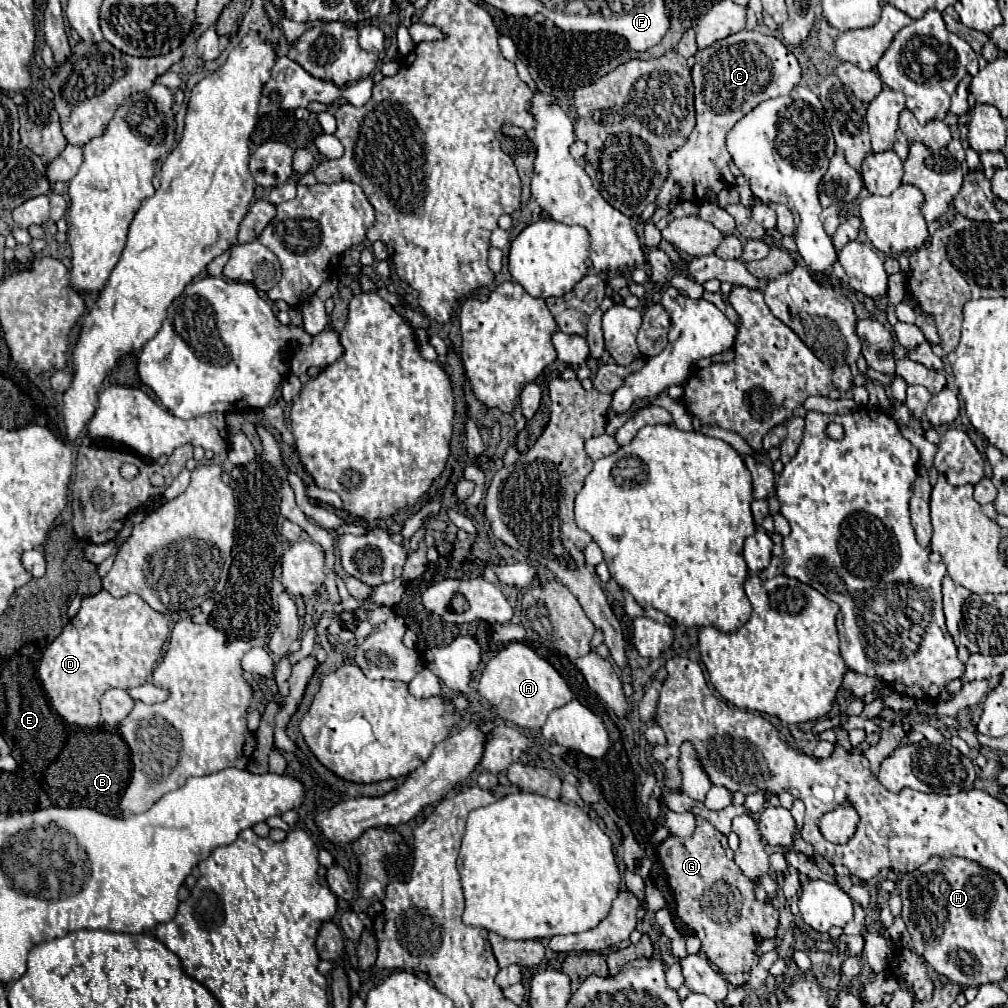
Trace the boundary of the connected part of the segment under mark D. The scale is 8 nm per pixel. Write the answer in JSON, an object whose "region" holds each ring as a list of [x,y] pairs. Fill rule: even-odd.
{"region":[[[100,590],[94,596],[82,598],[78,614],[66,624],[62,634],[44,650],[40,660],[38,676],[50,698],[50,705],[68,724],[96,726],[100,722],[100,696],[108,688],[130,688],[140,686],[152,674],[152,668],[162,652],[168,638],[168,620],[164,614],[152,610],[140,596],[128,594],[124,598],[114,598],[110,592]]]}

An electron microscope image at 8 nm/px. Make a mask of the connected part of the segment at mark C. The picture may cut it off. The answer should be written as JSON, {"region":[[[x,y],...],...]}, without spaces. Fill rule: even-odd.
{"region":[[[742,30],[732,34],[710,48],[698,50],[694,58],[696,64],[692,66],[692,80],[696,126],[688,142],[670,152],[666,160],[668,176],[656,198],[658,208],[668,206],[672,200],[702,204],[708,196],[708,190],[718,194],[720,190],[734,186],[736,178],[728,168],[732,156],[724,144],[728,130],[732,130],[734,124],[760,102],[790,94],[802,76],[796,56],[772,34],[766,36],[758,30]]]}

